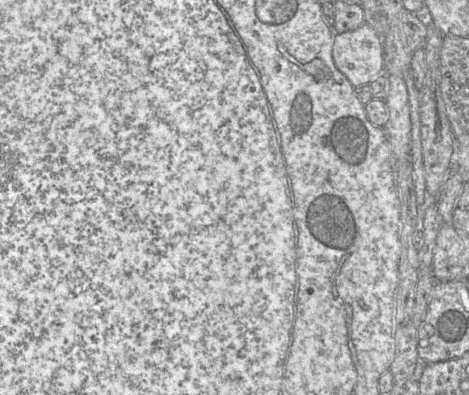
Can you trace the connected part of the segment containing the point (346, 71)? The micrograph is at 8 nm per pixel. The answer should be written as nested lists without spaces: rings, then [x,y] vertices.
[[[367,24],[355,30],[334,34],[332,56],[337,69],[352,86],[371,84],[384,74],[382,38]]]

